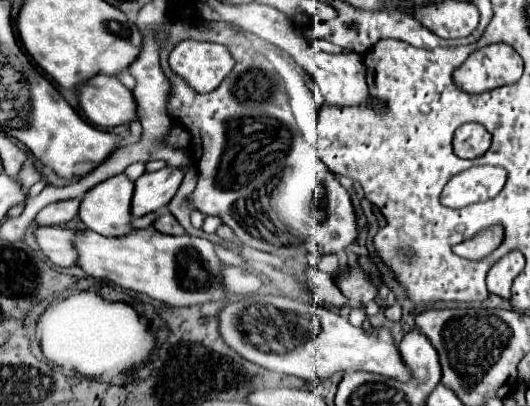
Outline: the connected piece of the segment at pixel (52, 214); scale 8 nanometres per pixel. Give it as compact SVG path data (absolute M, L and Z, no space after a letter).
M65 199L43 207L37 215L37 225L63 225L69 223L79 211L79 199Z

